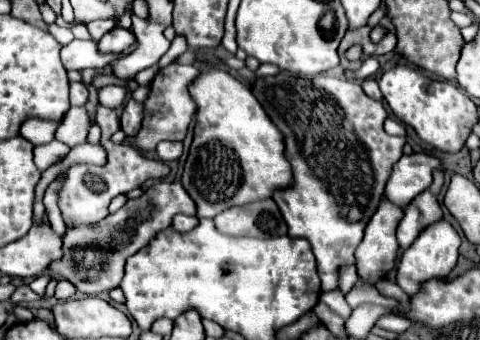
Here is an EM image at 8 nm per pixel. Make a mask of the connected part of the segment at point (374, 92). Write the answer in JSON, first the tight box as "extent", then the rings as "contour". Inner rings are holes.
{"extent":[362,79,384,101],"contour":[[[366,79],[366,81],[362,83],[362,89],[364,89],[364,93],[366,93],[368,97],[372,97],[372,99],[378,99],[378,101],[384,99],[384,97],[382,97],[382,91],[380,91],[380,87],[378,87],[378,81],[374,81],[374,79]]]}

